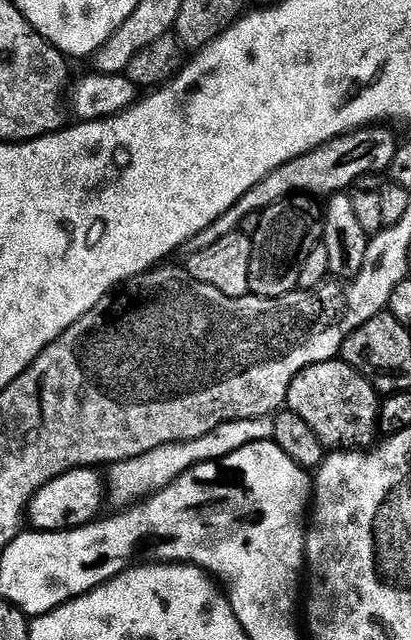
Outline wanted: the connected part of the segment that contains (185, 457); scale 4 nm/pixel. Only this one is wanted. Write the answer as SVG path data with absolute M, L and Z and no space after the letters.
M260 416L250 420L232 420L215 430L211 434L203 434L203 438L195 438L191 442L182 444L168 444L159 446L142 456L136 456L130 460L123 460L120 464L112 465L111 472L117 480L161 480L160 482L172 482L179 479L189 468L196 464L203 464L206 460L222 460L227 454L239 450L248 444L254 444L260 440L273 439L272 419Z

